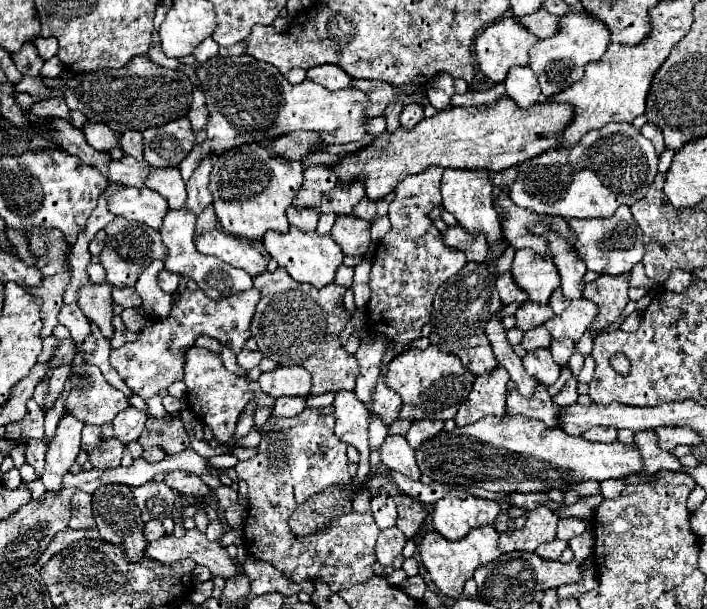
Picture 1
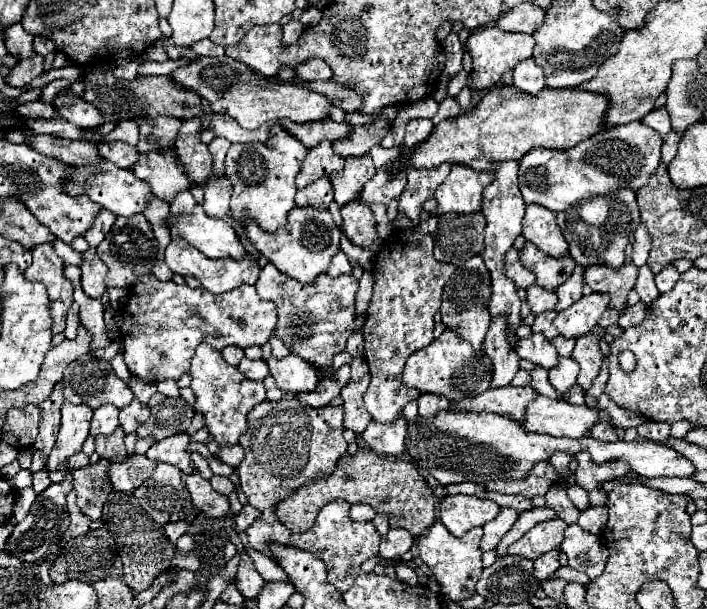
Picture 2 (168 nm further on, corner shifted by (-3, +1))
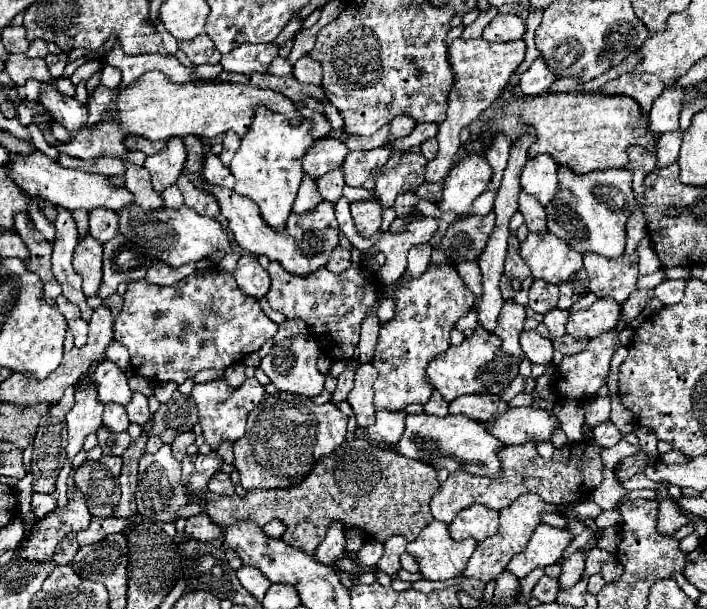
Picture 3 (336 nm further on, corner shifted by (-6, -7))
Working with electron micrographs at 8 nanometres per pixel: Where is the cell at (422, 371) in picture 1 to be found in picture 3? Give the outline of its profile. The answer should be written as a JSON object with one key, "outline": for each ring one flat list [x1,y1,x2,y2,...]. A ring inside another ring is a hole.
{"outline":[[478,326,472,336,464,338,460,346,450,346,446,352,438,354,426,368,430,386,438,390,446,402,466,394,502,394,516,374,518,362,510,360,504,352,498,352,498,336,486,332,482,326]]}

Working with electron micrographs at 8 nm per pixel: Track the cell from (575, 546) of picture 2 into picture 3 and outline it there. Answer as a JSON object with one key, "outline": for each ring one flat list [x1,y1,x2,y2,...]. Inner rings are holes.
{"outline":[[592,548,586,552,586,566,584,566,584,576,592,576,592,574,600,574,602,566,608,562,610,552,602,550,602,548]]}

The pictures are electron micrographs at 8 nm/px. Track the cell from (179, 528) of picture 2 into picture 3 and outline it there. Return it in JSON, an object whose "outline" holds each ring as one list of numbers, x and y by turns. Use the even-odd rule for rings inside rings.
{"outline":[[200,512,192,518,188,518,186,528,184,528,186,536,192,536,196,540,214,540,220,536,220,526,216,526,206,512]]}

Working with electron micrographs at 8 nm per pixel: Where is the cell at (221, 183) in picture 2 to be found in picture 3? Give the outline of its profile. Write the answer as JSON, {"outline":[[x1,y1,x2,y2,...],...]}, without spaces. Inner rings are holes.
{"outline":[[206,152,206,162,204,162,202,176,204,176,206,182,210,182,214,186,222,186,222,188,228,188,228,190,234,188,234,176,232,176,232,172,226,166,222,166,222,162,220,162,218,156,214,156,210,152]]}

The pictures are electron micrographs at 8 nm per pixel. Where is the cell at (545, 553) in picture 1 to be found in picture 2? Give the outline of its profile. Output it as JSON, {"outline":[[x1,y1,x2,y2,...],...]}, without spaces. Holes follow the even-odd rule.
{"outline":[[551,550,547,554,541,554,539,558,535,558,535,572,533,572,533,578,537,582,545,582,561,564,557,560,559,556,559,550]]}

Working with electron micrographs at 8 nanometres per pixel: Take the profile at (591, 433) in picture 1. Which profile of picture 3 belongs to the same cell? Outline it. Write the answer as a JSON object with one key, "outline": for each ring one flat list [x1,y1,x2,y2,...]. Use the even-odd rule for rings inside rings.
{"outline":[[610,420,594,428,594,442,598,442,598,444,604,446,604,448,616,446,616,444,620,442,620,438,622,438,620,430,618,430]]}

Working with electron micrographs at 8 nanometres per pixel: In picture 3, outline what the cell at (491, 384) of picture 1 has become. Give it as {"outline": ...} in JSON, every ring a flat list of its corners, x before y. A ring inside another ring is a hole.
{"outline":[[506,302,498,316,498,328,494,330,494,334,502,340,500,350,510,354,516,360,524,360,524,352,520,350,520,344,518,344,518,336,524,328,524,320,526,320,524,306]]}

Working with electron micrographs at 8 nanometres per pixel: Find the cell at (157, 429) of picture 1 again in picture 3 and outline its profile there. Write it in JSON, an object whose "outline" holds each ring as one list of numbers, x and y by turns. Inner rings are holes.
{"outline":[[178,390,172,394,172,398,154,414,152,430,148,436,158,436,164,444,170,444,178,434,188,432,198,422,198,412,192,396,184,396]]}

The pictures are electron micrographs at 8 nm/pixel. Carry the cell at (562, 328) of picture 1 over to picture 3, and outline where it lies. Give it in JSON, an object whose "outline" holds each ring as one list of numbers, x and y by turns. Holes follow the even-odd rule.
{"outline":[[600,298,590,308,572,312,566,322,566,334,572,338,594,338,610,328,614,328,620,316,620,304,612,298]]}

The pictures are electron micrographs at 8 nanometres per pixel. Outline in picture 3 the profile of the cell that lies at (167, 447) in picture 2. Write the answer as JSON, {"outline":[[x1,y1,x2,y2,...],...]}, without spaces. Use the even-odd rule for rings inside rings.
{"outline":[[182,432,182,434,170,444,172,456,180,462,180,460,184,458,184,454,186,454,186,450,188,450,190,444,194,444,194,432]]}

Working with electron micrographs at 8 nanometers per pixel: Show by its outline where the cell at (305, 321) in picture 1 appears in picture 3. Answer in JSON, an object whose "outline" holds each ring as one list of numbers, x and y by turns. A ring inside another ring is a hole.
{"outline":[[270,262,268,274,270,290,266,294,266,300,270,308,282,312,286,318,304,320,326,358,352,358,354,346,360,338,360,324,366,316,366,310,376,302,376,292,380,286,376,275,364,275,361,264,352,264,338,276,328,272,326,268,312,272,310,276,290,276,278,262]]}

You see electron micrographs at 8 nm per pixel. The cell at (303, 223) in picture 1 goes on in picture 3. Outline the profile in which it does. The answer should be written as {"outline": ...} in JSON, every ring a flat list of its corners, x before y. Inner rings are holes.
{"outline":[[334,170,328,172,326,176,316,180,316,188,318,194,322,196,322,200,328,200,332,204,336,204,342,198,342,188,344,188,344,180,342,180,342,170]]}

